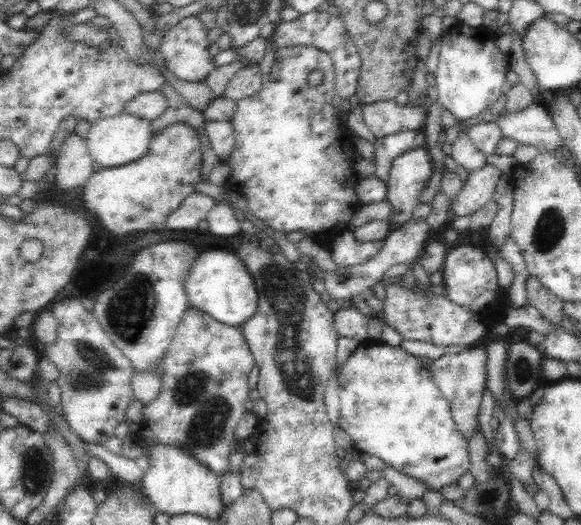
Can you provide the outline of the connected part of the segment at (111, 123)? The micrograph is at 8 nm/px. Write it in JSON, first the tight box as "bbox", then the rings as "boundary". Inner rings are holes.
{"bbox":[85,112,152,168],"boundary":[[[124,112],[91,122],[85,142],[97,168],[110,168],[128,164],[143,157],[150,146],[152,136],[150,120]]]}

